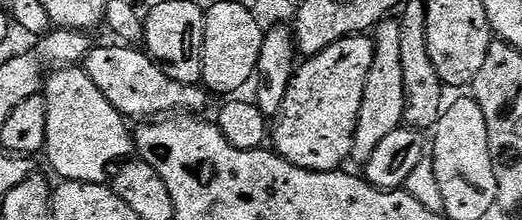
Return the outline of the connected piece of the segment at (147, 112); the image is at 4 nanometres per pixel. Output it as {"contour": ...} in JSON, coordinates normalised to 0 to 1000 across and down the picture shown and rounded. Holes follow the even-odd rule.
{"contour":[[[239,195],[193,205],[170,227],[161,268],[163,332],[205,432],[205,468],[220,486],[241,541],[308,541],[341,505],[385,505],[397,423],[383,382],[354,386],[352,364],[324,345],[322,327],[284,241]],[[193,205],[193,209],[192,209]]]}

